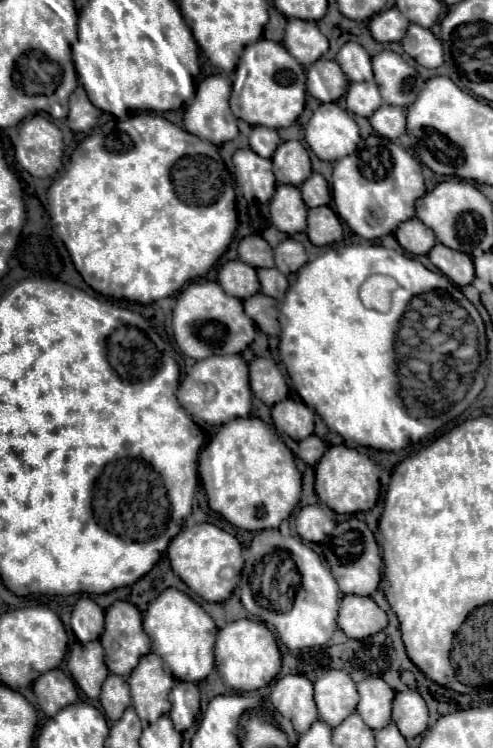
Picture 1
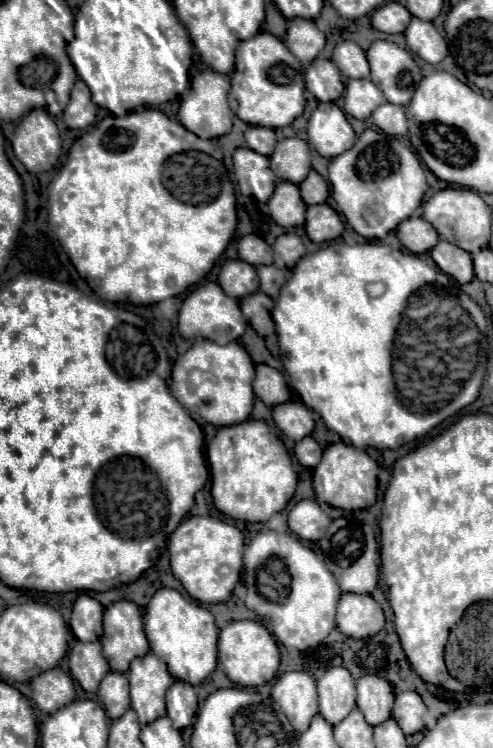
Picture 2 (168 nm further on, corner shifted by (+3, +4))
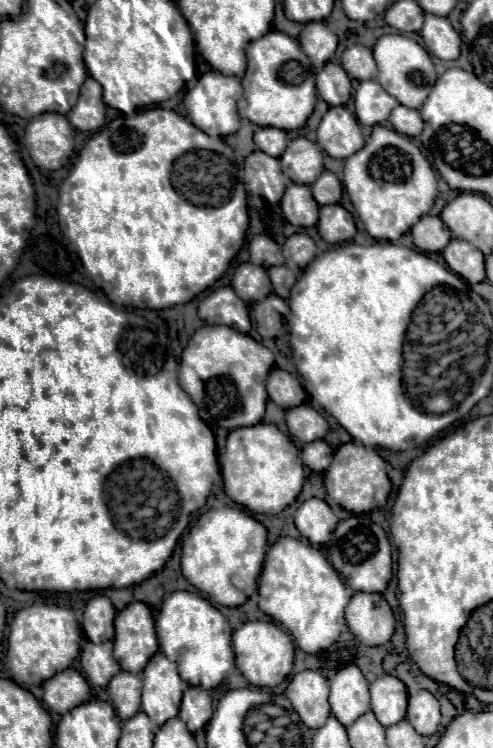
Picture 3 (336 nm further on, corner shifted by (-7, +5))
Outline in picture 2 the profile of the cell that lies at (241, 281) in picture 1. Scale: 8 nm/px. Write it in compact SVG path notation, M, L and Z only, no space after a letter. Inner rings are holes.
M228 260L218 276L218 284L228 296L244 298L254 292L258 292L258 276L256 268L252 264L246 264L244 260Z

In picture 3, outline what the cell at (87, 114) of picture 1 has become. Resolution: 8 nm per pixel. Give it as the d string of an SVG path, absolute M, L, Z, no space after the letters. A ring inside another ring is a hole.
M88 77L80 89L80 99L68 113L68 121L80 131L96 131L106 121L106 105L102 101L102 87Z

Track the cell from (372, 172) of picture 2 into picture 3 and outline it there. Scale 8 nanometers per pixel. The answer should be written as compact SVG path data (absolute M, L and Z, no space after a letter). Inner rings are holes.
M376 125L370 141L346 159L344 187L360 221L364 223L364 229L374 239L386 241L396 241L414 223L418 223L422 215L428 215L438 195L436 175L428 159L406 135L382 125Z

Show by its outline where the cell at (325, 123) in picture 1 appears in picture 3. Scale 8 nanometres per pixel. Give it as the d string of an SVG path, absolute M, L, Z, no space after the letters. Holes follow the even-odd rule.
M330 107L324 113L316 129L316 139L318 145L334 159L346 159L364 145L360 125L346 107Z

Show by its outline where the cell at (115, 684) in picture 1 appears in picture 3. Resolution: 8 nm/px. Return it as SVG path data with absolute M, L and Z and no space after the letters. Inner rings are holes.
M120 671L112 677L108 683L108 695L112 705L116 707L116 713L122 721L130 719L140 711L140 691L142 691L142 679L140 675Z

